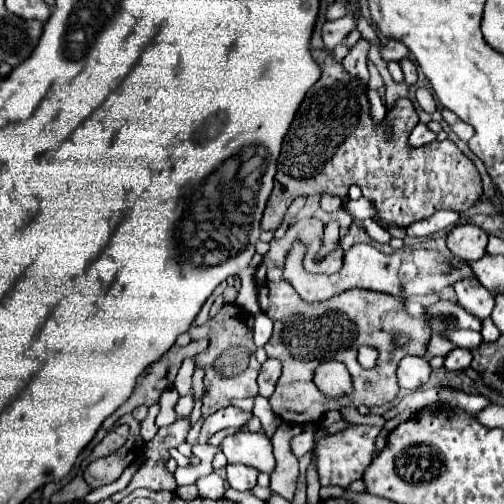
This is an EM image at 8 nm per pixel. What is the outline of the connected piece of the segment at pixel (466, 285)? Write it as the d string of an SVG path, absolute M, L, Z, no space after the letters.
M468 277L468 279L460 279L454 283L454 291L456 291L456 299L458 303L472 315L478 315L478 319L486 319L490 317L492 309L494 309L494 295L478 283L478 279Z

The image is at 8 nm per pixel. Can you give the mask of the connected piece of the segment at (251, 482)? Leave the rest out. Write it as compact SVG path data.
M228 463L226 465L226 473L228 473L226 481L236 491L248 491L248 489L254 489L254 485L256 485L258 471L252 469L252 467L244 467L242 463L236 463L236 465Z

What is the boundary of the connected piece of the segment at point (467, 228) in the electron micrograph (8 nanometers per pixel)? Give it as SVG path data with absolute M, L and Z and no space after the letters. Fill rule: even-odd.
M458 225L448 233L446 245L452 255L464 261L476 261L486 253L488 235L476 225Z

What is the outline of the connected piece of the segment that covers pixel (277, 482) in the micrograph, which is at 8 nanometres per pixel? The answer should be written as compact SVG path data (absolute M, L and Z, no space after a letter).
M282 423L272 437L276 467L270 476L270 489L288 501L294 499L294 489L298 479L298 459L290 451L290 441L300 431L302 427L296 423Z

